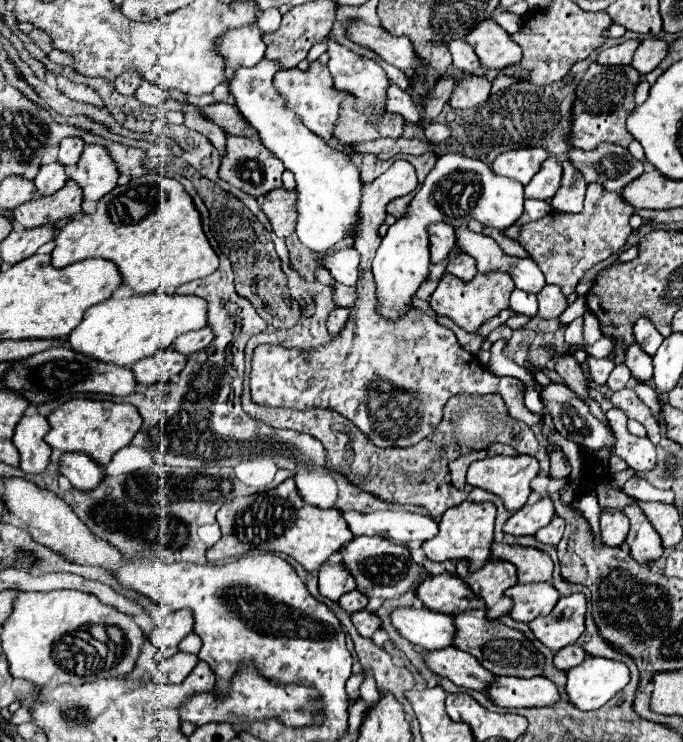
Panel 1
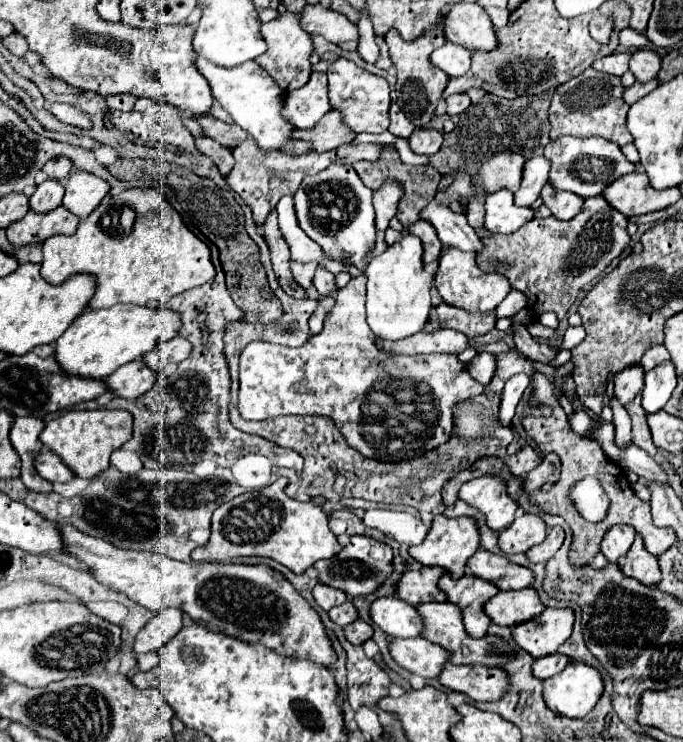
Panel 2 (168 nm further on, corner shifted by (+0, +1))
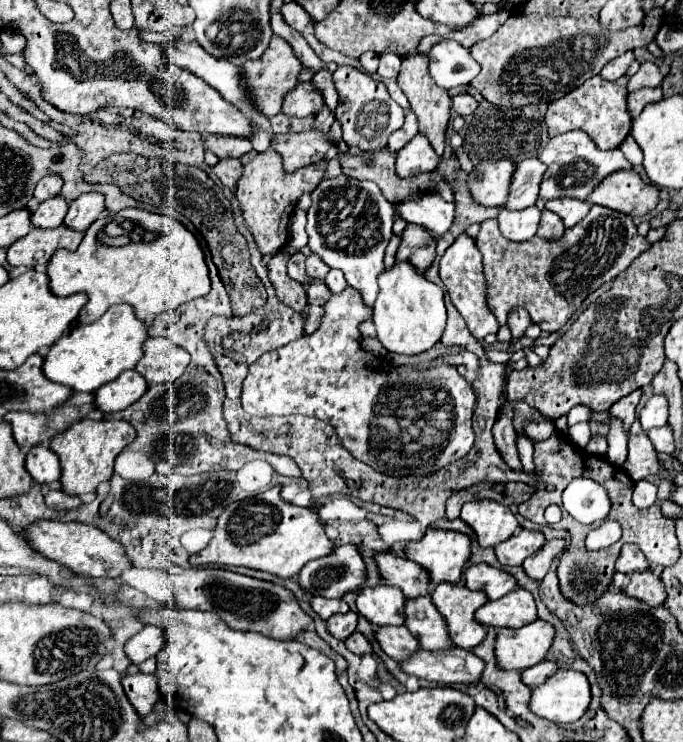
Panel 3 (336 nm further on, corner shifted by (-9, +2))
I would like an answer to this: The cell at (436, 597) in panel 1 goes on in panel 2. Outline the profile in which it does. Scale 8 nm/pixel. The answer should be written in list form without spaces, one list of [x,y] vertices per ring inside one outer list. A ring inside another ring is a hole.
[[[407,567],[403,577],[397,581],[397,597],[417,607],[427,601],[445,601],[445,595],[437,587],[441,575],[439,567]]]

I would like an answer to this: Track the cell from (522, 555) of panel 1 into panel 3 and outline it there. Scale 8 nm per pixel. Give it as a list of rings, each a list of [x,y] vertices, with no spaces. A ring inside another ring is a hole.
[[[480,562],[466,568],[466,586],[472,590],[484,590],[488,594],[488,600],[498,600],[516,590],[518,580],[502,568]]]

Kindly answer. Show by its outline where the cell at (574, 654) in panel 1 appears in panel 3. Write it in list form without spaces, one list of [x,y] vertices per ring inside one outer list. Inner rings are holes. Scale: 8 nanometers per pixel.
[[[544,660],[544,662],[540,662],[540,664],[536,664],[536,666],[530,666],[528,670],[524,670],[524,672],[522,672],[522,682],[528,684],[530,688],[536,688],[536,686],[544,684],[546,678],[550,678],[552,674],[556,674],[558,670],[560,670],[560,668],[558,668],[556,662]]]

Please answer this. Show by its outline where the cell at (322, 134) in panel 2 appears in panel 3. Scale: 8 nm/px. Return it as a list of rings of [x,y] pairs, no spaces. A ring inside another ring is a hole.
[[[308,130],[308,132],[288,132],[288,134],[276,134],[272,138],[274,150],[282,156],[284,166],[288,172],[298,170],[302,166],[314,164],[326,156],[330,150],[330,138],[322,130]]]

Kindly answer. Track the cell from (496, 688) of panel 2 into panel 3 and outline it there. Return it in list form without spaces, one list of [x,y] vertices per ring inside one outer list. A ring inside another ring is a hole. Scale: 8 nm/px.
[[[418,650],[408,662],[402,662],[402,670],[406,674],[414,674],[418,678],[440,682],[446,686],[454,684],[480,684],[482,672],[486,664],[470,650]]]

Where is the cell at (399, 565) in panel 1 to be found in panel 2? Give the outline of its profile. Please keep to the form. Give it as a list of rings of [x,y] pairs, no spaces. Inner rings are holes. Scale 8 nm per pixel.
[[[353,535],[349,545],[345,545],[335,557],[331,559],[321,559],[317,561],[313,567],[317,569],[317,579],[323,585],[341,589],[347,593],[347,597],[359,597],[359,595],[369,595],[373,593],[391,573],[393,573],[393,551],[389,545],[379,543],[371,537],[363,537],[363,535]]]

